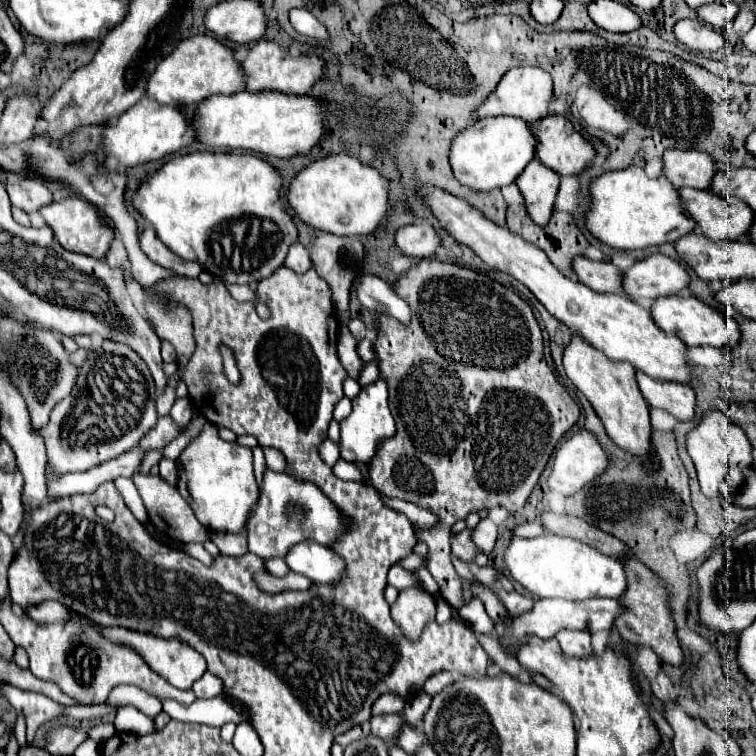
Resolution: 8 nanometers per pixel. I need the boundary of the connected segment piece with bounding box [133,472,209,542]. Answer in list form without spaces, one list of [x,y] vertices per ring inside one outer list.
[[[141,472],[133,474],[133,482],[135,482],[135,486],[137,486],[137,490],[143,498],[149,520],[161,532],[165,532],[167,536],[171,536],[179,542],[205,542],[209,538],[209,532],[199,524],[199,520],[195,518],[193,510],[191,510],[191,506],[181,498],[181,494],[177,492],[175,486],[167,484],[161,476],[151,476],[151,474],[141,474]]]

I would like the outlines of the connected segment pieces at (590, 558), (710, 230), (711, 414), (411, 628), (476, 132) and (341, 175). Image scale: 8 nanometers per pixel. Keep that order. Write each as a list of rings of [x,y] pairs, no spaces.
[[[543,534],[537,538],[515,536],[505,548],[503,560],[511,578],[537,598],[563,598],[571,602],[587,598],[619,598],[627,586],[623,566],[617,558],[605,556],[573,538],[561,538],[555,534]]]
[[[681,188],[679,202],[681,202],[683,212],[695,220],[695,224],[697,224],[695,230],[701,232],[703,236],[707,236],[709,240],[729,240],[729,242],[743,240],[749,230],[749,224],[753,220],[753,212],[739,198],[713,198],[713,194],[705,194],[705,190]]]
[[[709,410],[703,414],[701,422],[687,434],[687,452],[695,464],[695,470],[697,470],[697,478],[699,478],[699,484],[701,484],[701,490],[705,492],[705,496],[721,496],[719,492],[719,484],[723,480],[727,482],[741,482],[743,480],[743,470],[751,466],[753,458],[751,458],[751,444],[747,440],[747,436],[743,434],[743,430],[739,426],[733,426],[725,414],[721,414],[719,410]]]
[[[405,588],[391,606],[391,614],[407,638],[419,638],[425,622],[435,620],[435,602],[427,592]]]
[[[497,116],[497,118],[485,118],[477,120],[465,130],[461,130],[453,140],[449,148],[449,164],[455,174],[455,178],[479,192],[503,188],[511,182],[515,182],[517,174],[533,160],[533,134],[529,134],[529,126],[525,120],[509,118],[509,116]]]
[[[337,154],[337,156],[319,158],[319,160],[311,162],[309,166],[305,166],[291,180],[285,200],[287,200],[289,208],[295,212],[297,220],[301,220],[303,224],[307,224],[315,230],[323,230],[323,232],[337,234],[337,236],[363,236],[363,234],[373,232],[379,226],[379,220],[387,212],[387,182],[375,168],[361,164],[353,156]]]

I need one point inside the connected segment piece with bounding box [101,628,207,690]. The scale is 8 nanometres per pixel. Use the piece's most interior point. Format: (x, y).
(179, 663)

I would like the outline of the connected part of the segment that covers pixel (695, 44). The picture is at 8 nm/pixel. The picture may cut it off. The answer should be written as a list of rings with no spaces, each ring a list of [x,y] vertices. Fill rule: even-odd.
[[[679,20],[673,26],[673,34],[695,54],[717,52],[725,44],[723,34],[717,34],[717,30],[709,30],[709,26],[699,20]]]

